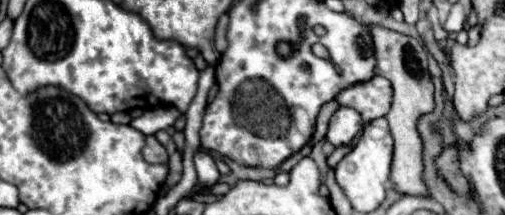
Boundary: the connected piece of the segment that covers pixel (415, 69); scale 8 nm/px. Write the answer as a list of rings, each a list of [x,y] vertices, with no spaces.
[[[369,26],[369,34],[373,40],[373,52],[375,52],[375,74],[385,76],[393,86],[393,104],[389,114],[385,116],[395,140],[393,150],[393,164],[391,164],[391,182],[393,188],[401,194],[411,196],[427,196],[427,188],[423,184],[421,172],[421,138],[417,132],[417,118],[425,112],[433,110],[433,82],[427,72],[427,52],[421,46],[421,42],[413,36],[383,28],[383,26]]]

